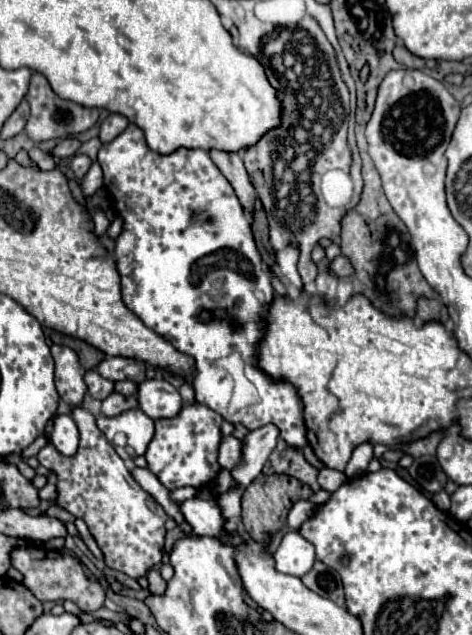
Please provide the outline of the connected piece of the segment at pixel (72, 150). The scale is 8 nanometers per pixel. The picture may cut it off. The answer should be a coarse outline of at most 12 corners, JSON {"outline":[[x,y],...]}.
{"outline":[[77,139],[61,141],[51,153],[59,159],[73,157],[79,149]]}

